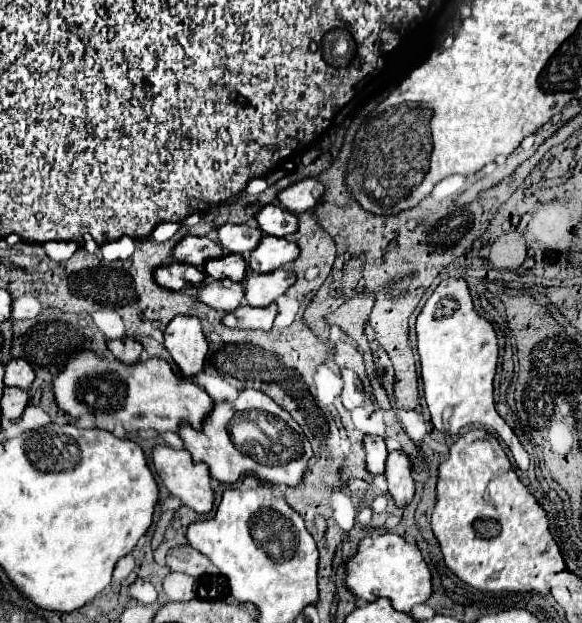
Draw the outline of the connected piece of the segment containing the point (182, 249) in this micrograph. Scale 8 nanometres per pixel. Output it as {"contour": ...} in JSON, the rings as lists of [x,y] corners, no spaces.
{"contour":[[[187,235],[173,247],[173,257],[179,263],[187,263],[187,265],[193,265],[199,269],[205,265],[207,259],[221,257],[221,255],[223,255],[223,249],[219,247],[219,243],[215,243],[207,237]]]}

